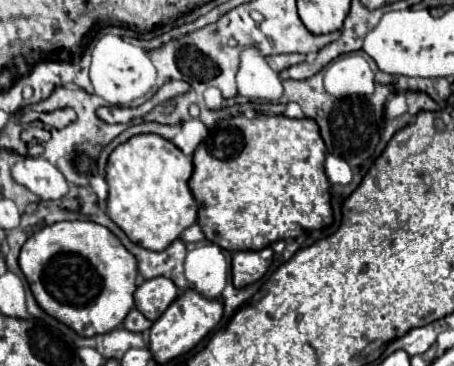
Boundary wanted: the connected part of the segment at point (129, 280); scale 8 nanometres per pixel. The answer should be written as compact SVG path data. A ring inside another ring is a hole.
M62 221L36 231L20 251L20 269L36 297L36 303L54 319L74 329L80 337L114 331L134 305L134 255L106 227L94 221Z

